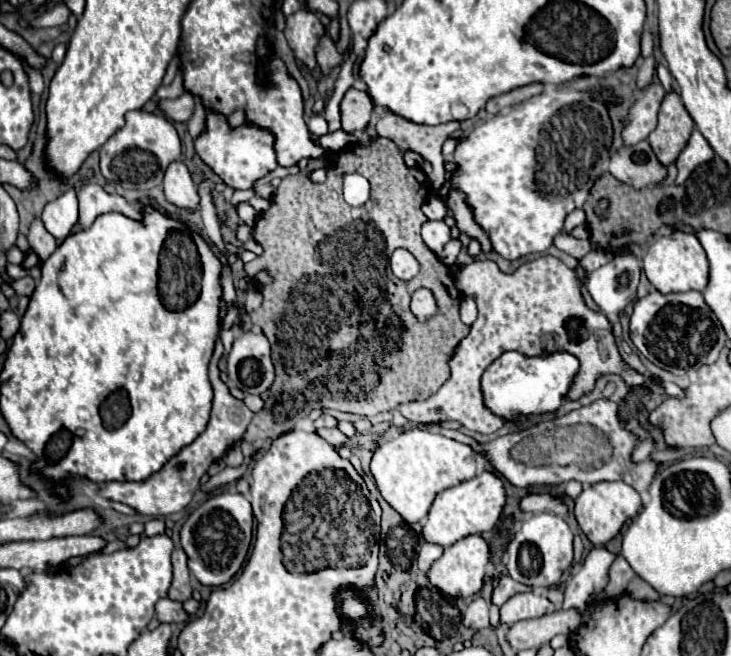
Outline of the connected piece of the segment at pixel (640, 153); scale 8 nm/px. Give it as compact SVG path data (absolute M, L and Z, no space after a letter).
M639 141L637 145L623 145L615 151L609 163L609 173L621 183L641 189L661 183L667 175L667 169L657 161L649 143Z

